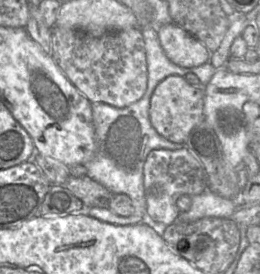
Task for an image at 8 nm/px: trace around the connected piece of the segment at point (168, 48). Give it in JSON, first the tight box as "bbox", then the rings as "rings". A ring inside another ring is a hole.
{"bbox":[157,23,212,67],"rings":[[[169,23],[157,28],[159,42],[166,56],[180,67],[197,67],[210,62],[212,53],[186,30]]]}

